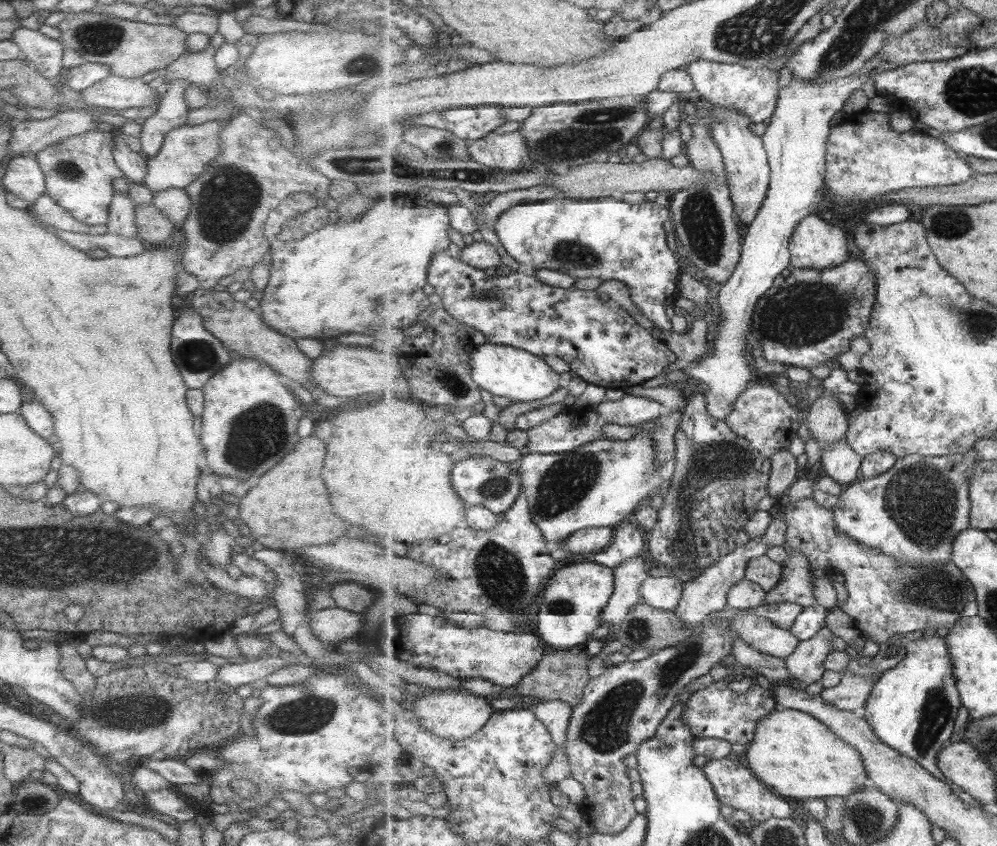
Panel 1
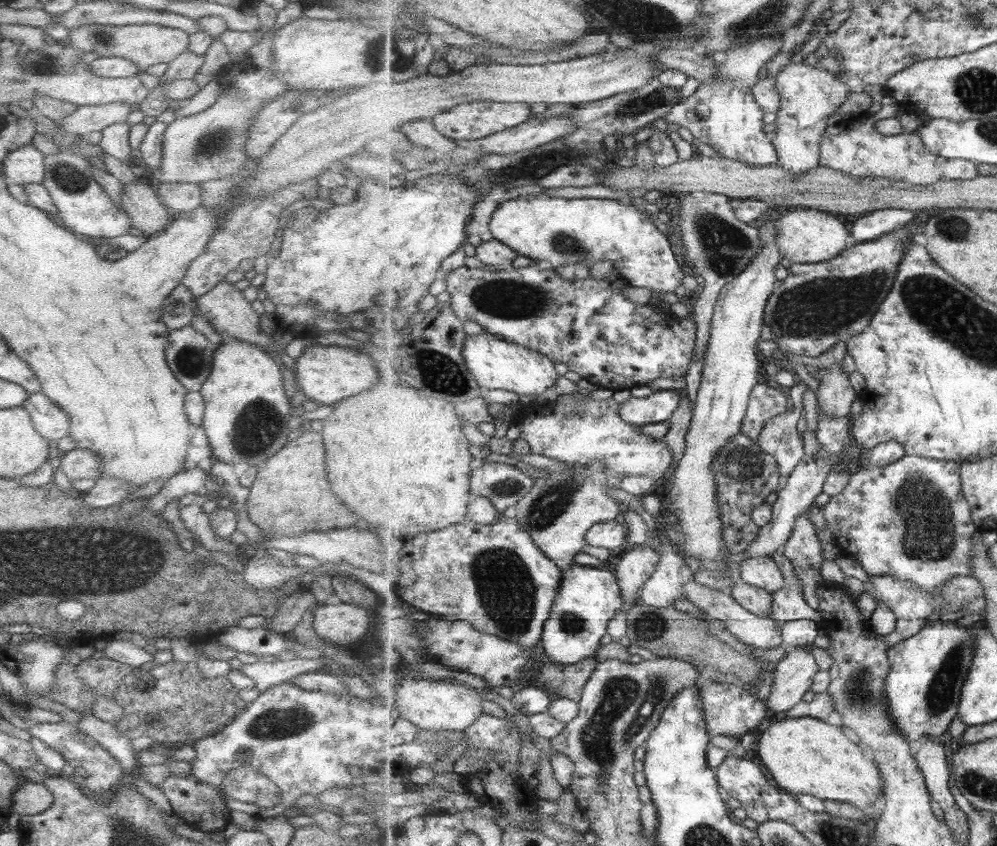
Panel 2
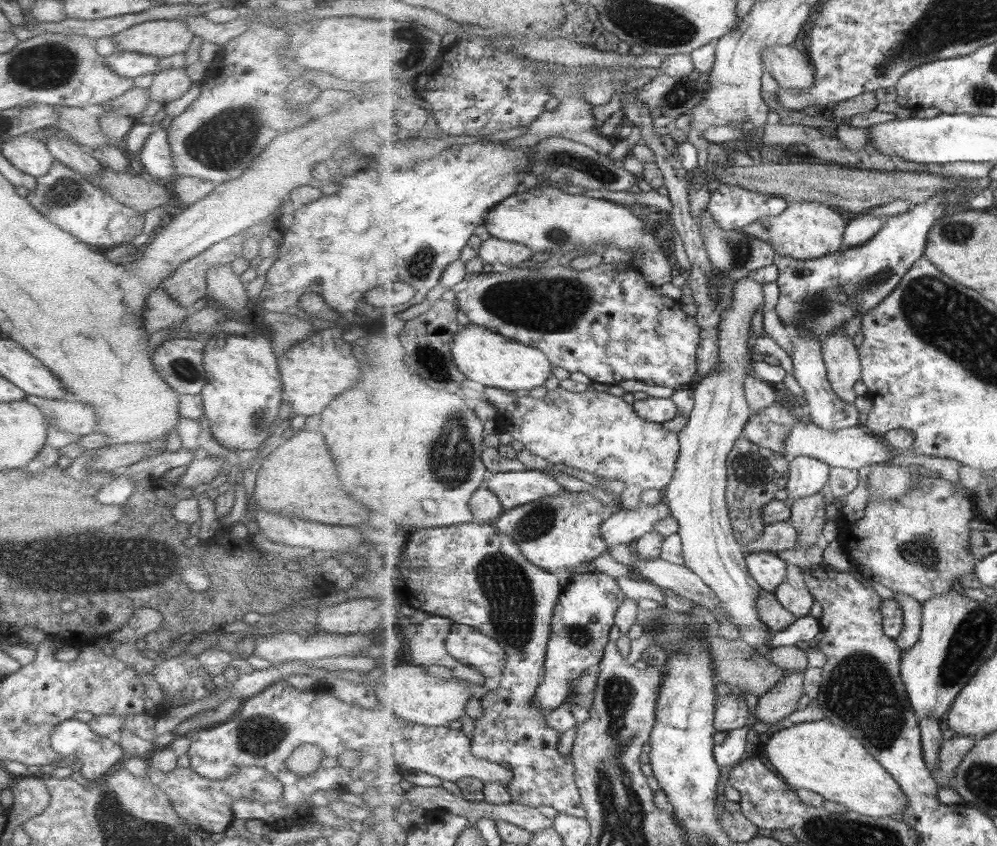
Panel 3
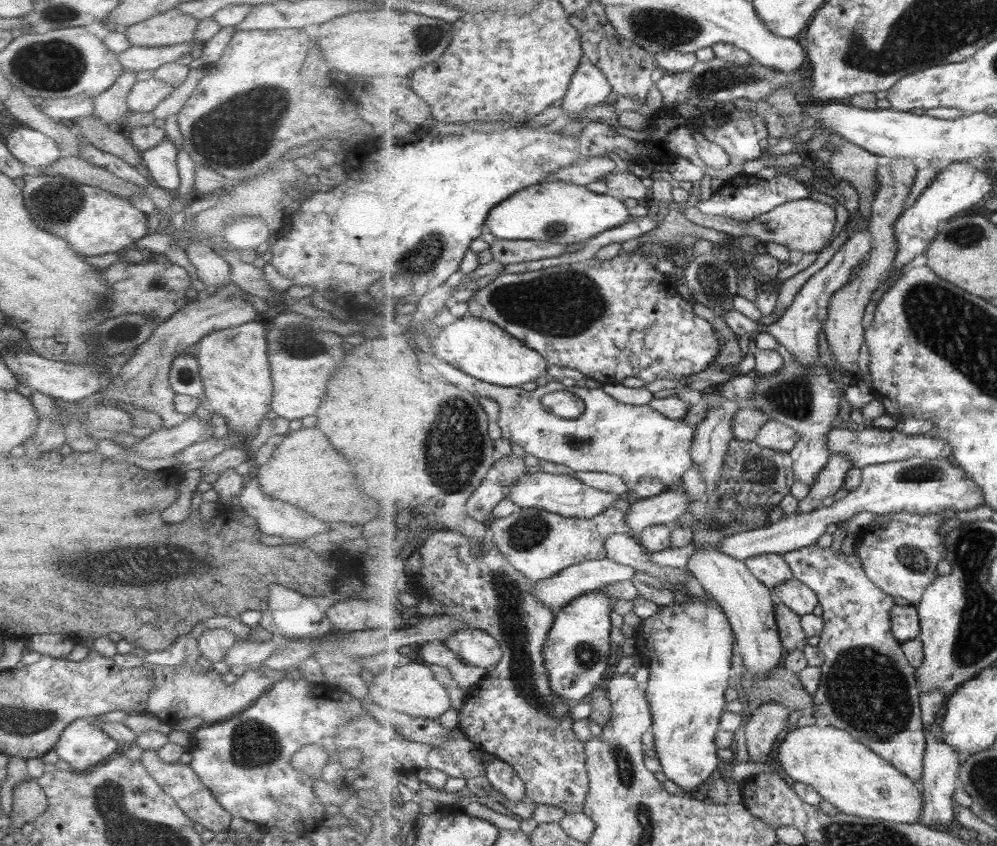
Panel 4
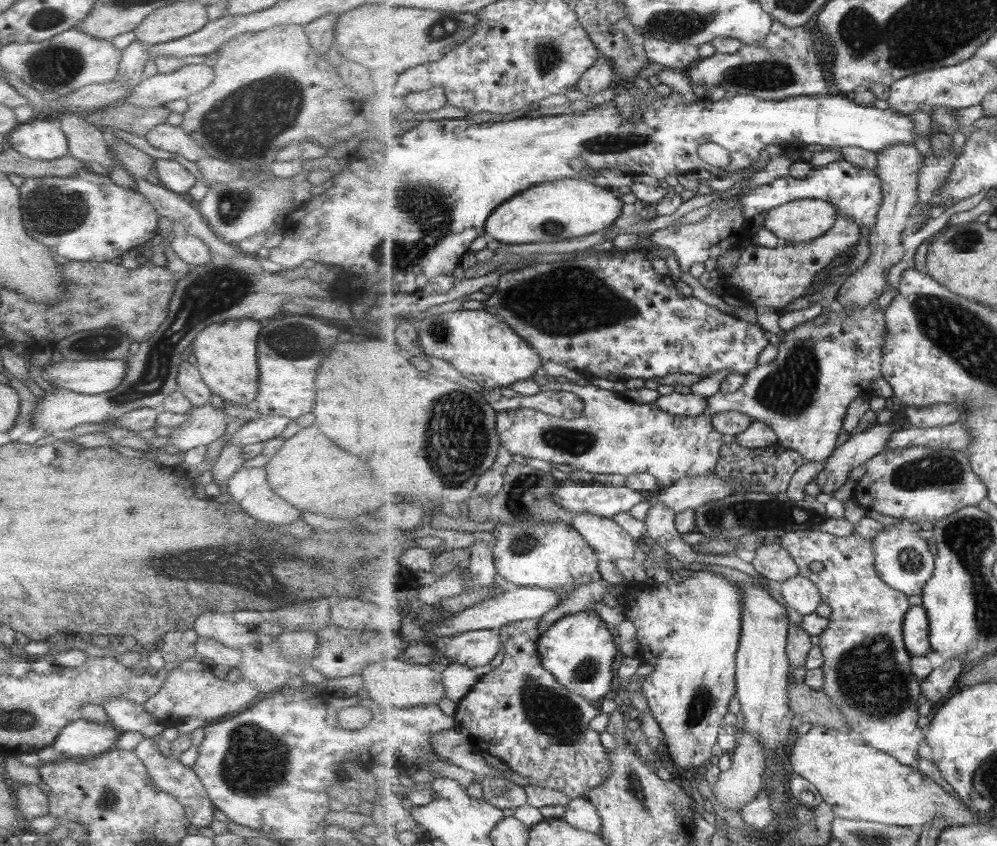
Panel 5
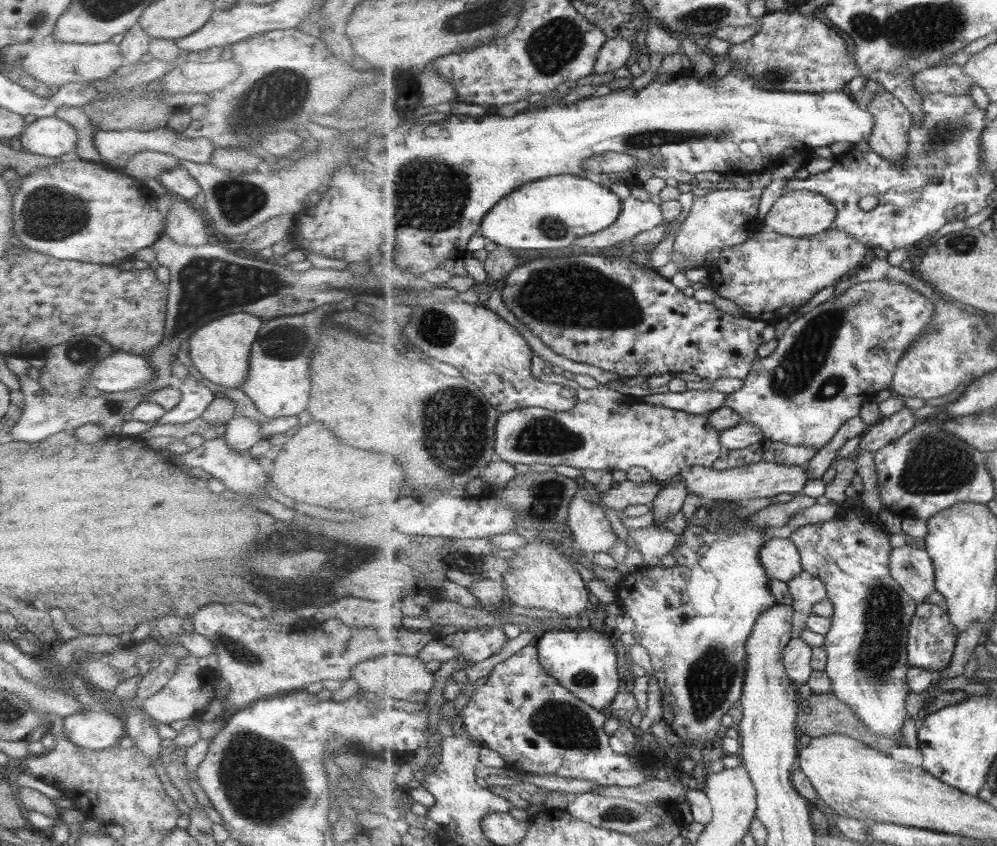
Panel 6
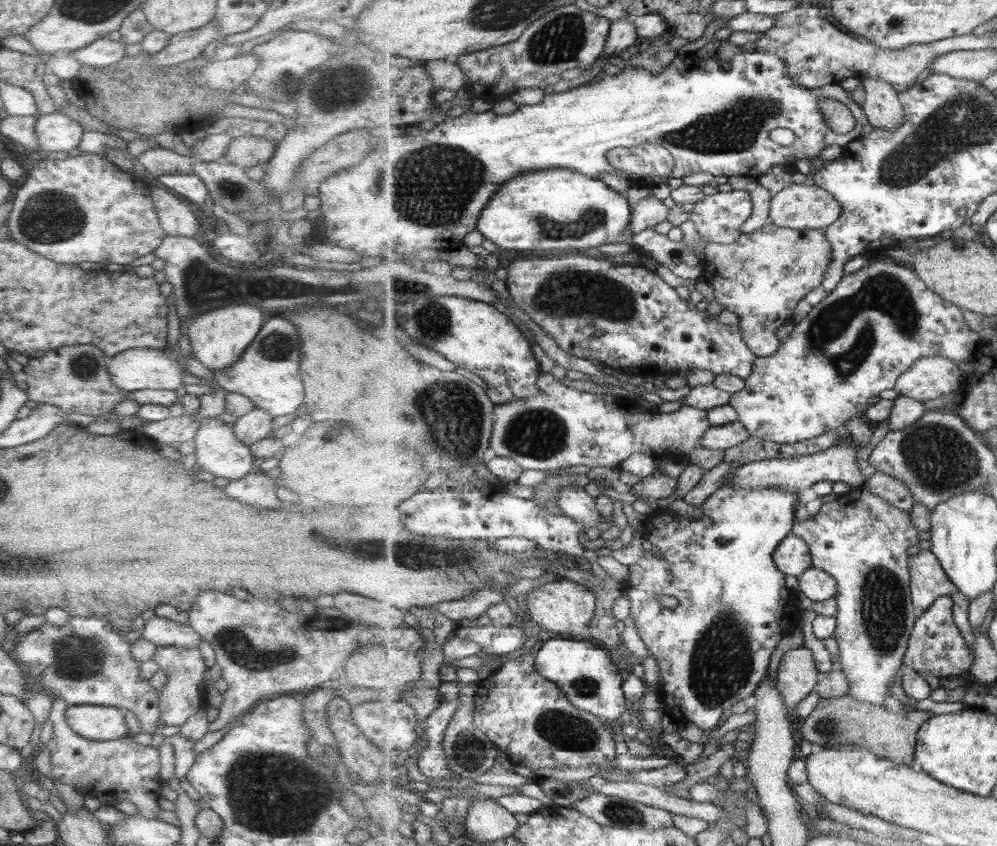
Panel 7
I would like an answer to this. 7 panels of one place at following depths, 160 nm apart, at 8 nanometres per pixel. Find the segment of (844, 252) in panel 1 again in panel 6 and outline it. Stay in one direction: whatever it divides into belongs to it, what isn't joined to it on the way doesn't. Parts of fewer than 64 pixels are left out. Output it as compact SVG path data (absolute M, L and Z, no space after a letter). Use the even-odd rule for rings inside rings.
M792 190L777 200L764 222L783 236L801 238L833 228L837 215L836 205L821 193Z

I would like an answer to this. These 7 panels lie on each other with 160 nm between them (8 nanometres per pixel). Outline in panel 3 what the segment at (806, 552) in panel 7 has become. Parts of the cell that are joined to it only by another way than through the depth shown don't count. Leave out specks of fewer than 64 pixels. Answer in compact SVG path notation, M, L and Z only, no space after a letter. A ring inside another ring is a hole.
M773 552L747 553L746 563L752 577L761 589L775 593L784 584L788 574L788 563Z

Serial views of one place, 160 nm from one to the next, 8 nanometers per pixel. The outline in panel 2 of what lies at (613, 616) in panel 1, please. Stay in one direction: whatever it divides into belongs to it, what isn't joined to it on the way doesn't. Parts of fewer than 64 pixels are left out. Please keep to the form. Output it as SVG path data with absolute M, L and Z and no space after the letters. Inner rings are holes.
M647 544L613 560L614 572L628 607L641 603L640 592L657 570L659 561L659 554Z

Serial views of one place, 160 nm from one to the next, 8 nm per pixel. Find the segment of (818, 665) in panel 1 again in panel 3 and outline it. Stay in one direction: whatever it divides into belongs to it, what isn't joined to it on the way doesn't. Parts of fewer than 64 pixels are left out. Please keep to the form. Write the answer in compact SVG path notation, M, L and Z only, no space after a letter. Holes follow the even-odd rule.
M787 669L788 675L767 694L760 696L756 704L756 716L767 729L763 734L776 731L776 724L791 716L799 708L799 700L805 696L805 670Z

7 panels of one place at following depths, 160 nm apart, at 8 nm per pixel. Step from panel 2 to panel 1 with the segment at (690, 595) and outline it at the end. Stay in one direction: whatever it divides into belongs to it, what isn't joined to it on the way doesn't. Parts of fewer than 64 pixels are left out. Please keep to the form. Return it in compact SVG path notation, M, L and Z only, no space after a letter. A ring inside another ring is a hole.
M753 613L737 615L732 620L740 638L761 652L785 659L797 650L800 643L790 630L779 628L771 620Z

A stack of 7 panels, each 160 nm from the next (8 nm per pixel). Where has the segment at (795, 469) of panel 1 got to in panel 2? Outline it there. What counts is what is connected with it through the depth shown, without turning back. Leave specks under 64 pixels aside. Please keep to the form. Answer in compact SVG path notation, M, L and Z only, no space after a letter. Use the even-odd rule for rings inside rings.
M790 409L787 413L768 420L757 440L764 452L772 454L781 466L781 490L787 486L787 480L805 457L803 440L797 430L799 418L801 414Z

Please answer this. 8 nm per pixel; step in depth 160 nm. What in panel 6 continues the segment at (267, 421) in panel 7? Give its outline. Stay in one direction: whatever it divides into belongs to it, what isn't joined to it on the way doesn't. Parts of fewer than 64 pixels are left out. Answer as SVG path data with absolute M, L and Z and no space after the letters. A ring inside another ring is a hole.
M244 416L231 417L225 424L225 432L222 437L225 444L231 446L231 451L246 453L252 444L261 439L260 424Z

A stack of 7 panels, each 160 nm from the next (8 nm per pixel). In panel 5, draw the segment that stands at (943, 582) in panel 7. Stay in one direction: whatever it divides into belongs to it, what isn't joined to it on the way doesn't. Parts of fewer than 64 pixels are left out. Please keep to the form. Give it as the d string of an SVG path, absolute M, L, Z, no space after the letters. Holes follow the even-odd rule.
M901 519L898 524L889 525L872 538L876 551L876 569L889 587L904 593L907 597L923 595L925 585L931 580L936 570L936 552L923 539L921 526Z

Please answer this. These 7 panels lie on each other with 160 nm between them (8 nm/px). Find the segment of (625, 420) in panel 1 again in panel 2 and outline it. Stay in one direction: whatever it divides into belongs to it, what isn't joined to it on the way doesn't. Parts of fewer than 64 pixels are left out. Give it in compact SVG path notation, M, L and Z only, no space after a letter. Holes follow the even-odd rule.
M673 389L653 391L644 398L631 397L620 406L620 414L633 424L657 424L668 421L679 408L681 392Z

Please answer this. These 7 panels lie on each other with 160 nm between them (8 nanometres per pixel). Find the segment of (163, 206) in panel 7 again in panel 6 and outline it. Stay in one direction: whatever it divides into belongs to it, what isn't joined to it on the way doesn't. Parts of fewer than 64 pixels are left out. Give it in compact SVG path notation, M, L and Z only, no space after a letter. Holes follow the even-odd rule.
M172 197L171 209L164 215L163 234L175 244L197 246L211 240L202 211L197 211L181 198Z

